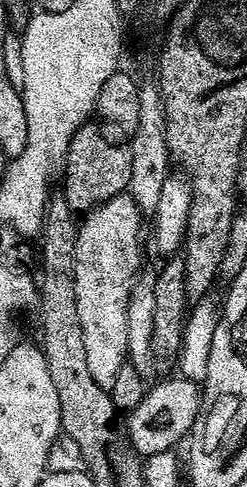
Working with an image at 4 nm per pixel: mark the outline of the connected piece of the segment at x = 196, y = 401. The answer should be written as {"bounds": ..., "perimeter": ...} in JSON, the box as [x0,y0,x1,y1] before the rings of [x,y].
{"bounds":[125,375,201,458],"perimeter":[[[178,375],[168,381],[159,381],[148,388],[137,407],[126,414],[125,436],[140,458],[157,455],[157,451],[175,449],[178,441],[188,436],[199,420],[201,408],[201,385]]]}

